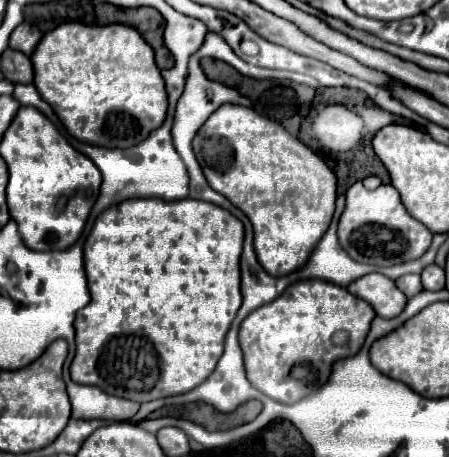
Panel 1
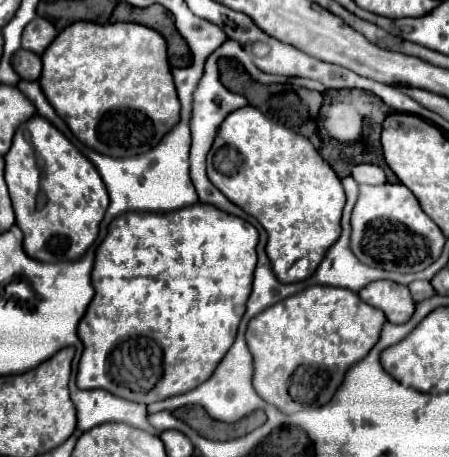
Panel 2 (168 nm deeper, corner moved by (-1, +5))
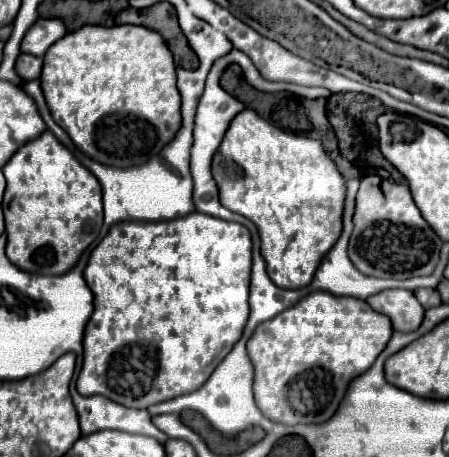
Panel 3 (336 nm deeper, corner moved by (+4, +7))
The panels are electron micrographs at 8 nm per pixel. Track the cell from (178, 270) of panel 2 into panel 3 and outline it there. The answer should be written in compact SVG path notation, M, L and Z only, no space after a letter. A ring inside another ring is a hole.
M194 211L192 215L172 219L172 221L158 221L158 223L142 223L142 221L122 221L110 227L108 235L98 243L92 251L88 265L84 269L84 279L94 293L94 313L86 325L84 333L84 365L78 375L78 393L82 395L104 395L110 401L126 405L130 409L148 409L150 405L162 403L166 399L174 399L184 393L192 393L200 389L218 363L232 351L236 341L242 337L244 325L250 315L248 293L250 293L250 267L252 267L252 239L244 225L228 223L204 213Z

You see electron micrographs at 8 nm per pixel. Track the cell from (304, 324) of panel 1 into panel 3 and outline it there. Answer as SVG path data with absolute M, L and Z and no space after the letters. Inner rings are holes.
M316 291L286 309L278 317L262 323L248 341L248 357L254 365L254 397L264 417L274 423L324 423L340 407L350 381L366 373L376 357L384 351L392 337L392 323L386 315L376 313L366 301L354 297L336 297L326 291Z

